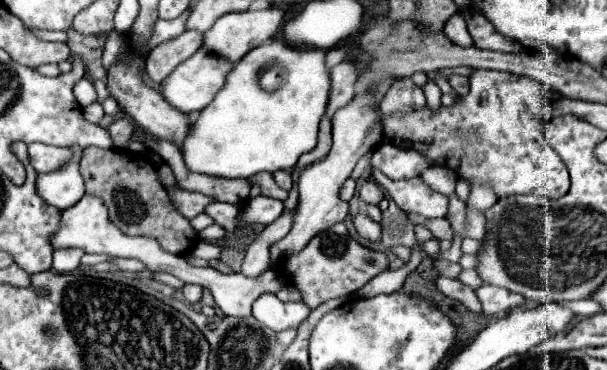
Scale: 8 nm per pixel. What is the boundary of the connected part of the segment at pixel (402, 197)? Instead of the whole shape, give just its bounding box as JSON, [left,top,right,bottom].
[372,170,448,218]

